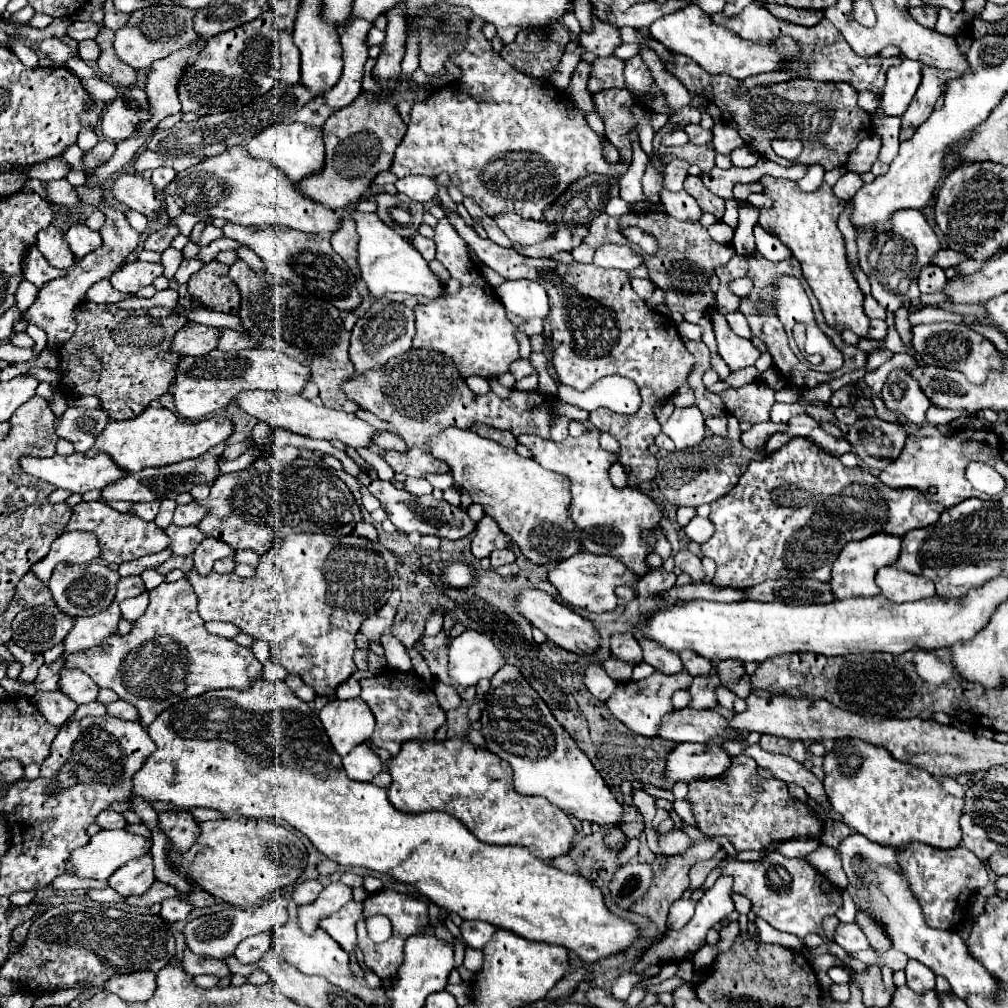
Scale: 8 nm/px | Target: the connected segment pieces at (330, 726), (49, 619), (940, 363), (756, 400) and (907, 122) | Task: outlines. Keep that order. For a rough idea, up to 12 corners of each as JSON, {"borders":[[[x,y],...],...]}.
{"borders":[[[362,697],[330,701],[320,721],[340,757],[372,737]],[[54,603],[16,615],[12,639],[44,653],[64,641],[72,617]],[[966,325],[912,327],[924,365],[976,385],[1002,365],[998,349]],[[748,383],[720,393],[726,409],[740,423],[770,417],[774,391]],[[922,67],[902,127],[922,125],[934,111],[944,83],[960,75]]]}

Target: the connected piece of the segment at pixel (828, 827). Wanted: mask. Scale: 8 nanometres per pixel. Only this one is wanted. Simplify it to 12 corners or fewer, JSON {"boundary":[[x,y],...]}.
{"boundary":[[826,821],[820,843],[836,847],[850,835],[840,821]]}

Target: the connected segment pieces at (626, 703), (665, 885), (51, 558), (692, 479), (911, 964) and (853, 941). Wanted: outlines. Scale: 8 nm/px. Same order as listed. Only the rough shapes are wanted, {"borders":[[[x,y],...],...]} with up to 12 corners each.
{"borders":[[[686,669],[618,685],[610,713],[628,729],[654,737],[672,693],[690,689]],[[694,843],[684,855],[656,857],[654,883],[630,911],[666,931],[668,907],[688,889],[688,871],[720,849]],[[68,531],[32,571],[48,581],[60,561],[90,563],[100,555],[88,531]],[[728,437],[672,451],[656,483],[676,507],[698,507],[728,493],[750,461],[766,457]],[[920,961],[906,965],[908,987],[916,993],[934,989],[934,973]],[[840,923],[834,933],[846,953],[868,949],[856,923]]]}

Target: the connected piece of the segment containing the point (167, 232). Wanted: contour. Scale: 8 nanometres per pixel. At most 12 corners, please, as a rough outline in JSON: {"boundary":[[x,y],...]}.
{"boundary":[[174,223],[150,233],[144,249],[162,253],[180,235]]}

